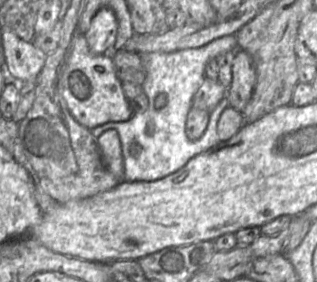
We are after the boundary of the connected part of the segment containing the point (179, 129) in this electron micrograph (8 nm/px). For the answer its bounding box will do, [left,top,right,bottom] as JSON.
[91,35,238,181]

